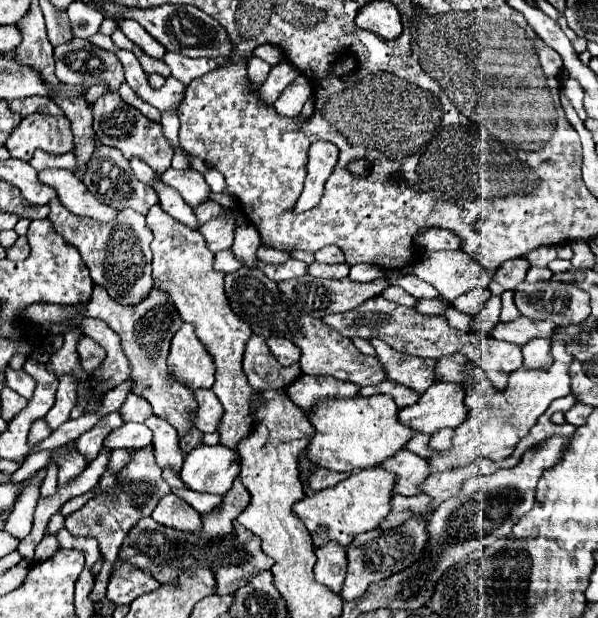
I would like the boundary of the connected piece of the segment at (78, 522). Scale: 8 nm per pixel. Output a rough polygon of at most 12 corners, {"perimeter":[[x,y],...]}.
{"perimeter":[[154,447],[132,453],[110,501],[90,499],[66,519],[72,537],[98,539],[102,601],[118,547],[170,493]]}

